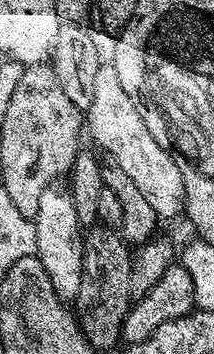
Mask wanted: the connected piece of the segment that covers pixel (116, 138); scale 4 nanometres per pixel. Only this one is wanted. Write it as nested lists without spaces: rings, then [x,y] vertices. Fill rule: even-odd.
[[[102,64],[99,75],[95,75],[95,92],[91,98],[91,107],[87,111],[87,133],[93,136],[93,141],[108,156],[115,159],[115,163],[119,163],[119,167],[123,167],[123,171],[127,171],[127,175],[135,182],[135,187],[139,187],[139,191],[143,195],[143,199],[147,199],[147,203],[151,203],[158,218],[165,217],[181,217],[185,208],[185,192],[183,191],[183,175],[179,175],[179,167],[175,167],[175,159],[171,159],[171,155],[163,147],[159,147],[159,143],[155,143],[155,135],[151,135],[151,131],[147,131],[147,123],[143,123],[143,115],[139,115],[139,107],[135,107],[135,103],[131,103],[131,95],[127,95],[127,91],[123,91],[123,83],[119,83],[119,75],[115,75],[112,64]]]

